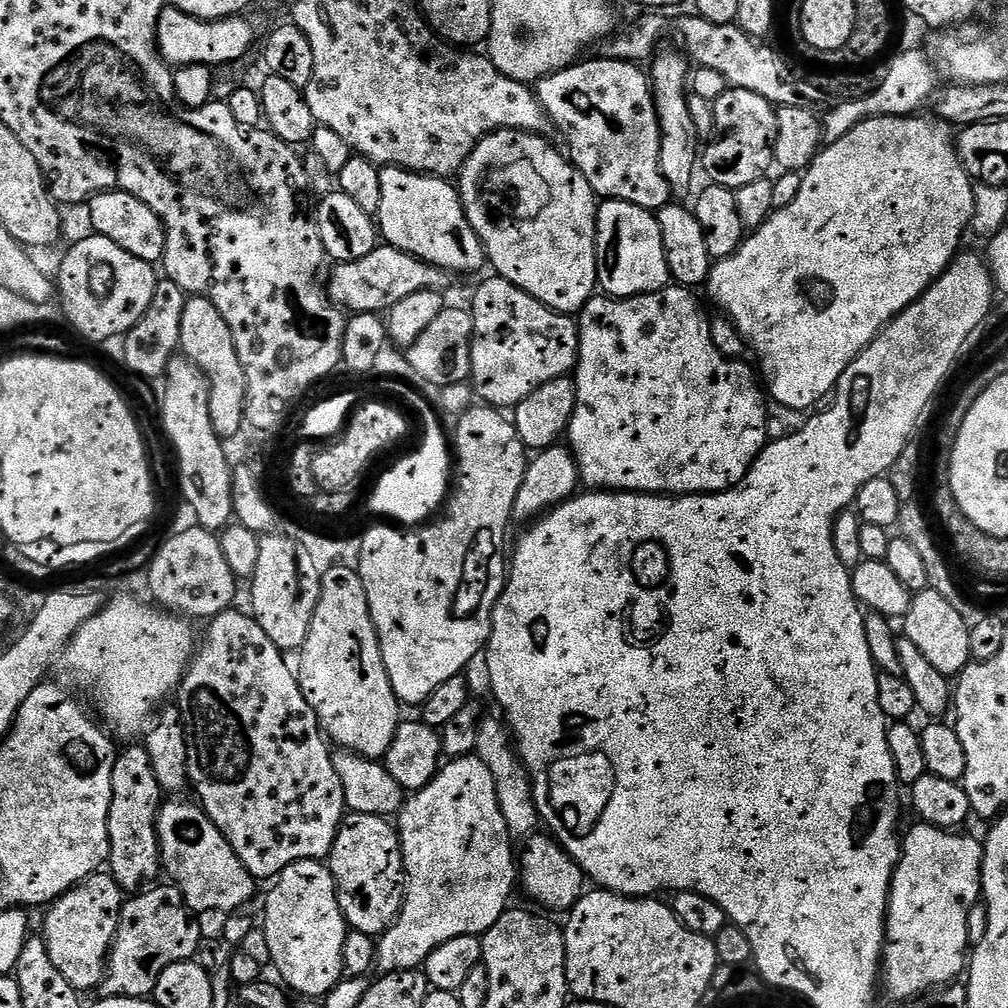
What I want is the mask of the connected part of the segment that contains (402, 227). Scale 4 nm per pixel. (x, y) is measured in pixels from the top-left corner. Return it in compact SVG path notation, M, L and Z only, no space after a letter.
M387 166L380 168L380 181L382 182L382 202L380 203L380 211L378 213L378 232L382 237L383 243L390 248L397 248L406 254L410 254L414 258L418 258L427 264L433 264L439 268L445 268L447 272L459 274L459 272L476 272L480 267L485 267L486 257L484 247L478 238L478 234L474 234L474 230L470 226L470 222L464 213L464 203L460 201L460 194L455 183L449 182L442 176L430 176L418 172L407 172L405 168L389 168Z

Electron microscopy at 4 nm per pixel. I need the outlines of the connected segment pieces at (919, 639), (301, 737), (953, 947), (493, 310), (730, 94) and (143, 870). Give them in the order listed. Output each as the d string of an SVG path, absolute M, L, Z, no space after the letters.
M927 587L913 595L910 610L902 617L902 632L910 638L910 642L914 642L914 646L918 646L918 650L922 650L922 655L930 662L930 666L936 667L943 676L956 678L972 660L970 638L964 619L965 613L959 612L953 604L946 602L942 594Z
M229 610L220 613L211 621L208 628L208 645L204 649L197 651L193 655L184 679L180 681L178 689L178 707L180 710L180 723L184 726L186 734L186 750L188 751L188 779L191 787L196 787L198 803L208 817L218 826L218 830L230 842L234 854L246 866L250 875L255 876L257 881L271 881L279 876L286 866L290 866L299 860L318 860L323 861L332 855L332 844L336 841L336 832L340 828L340 822L346 815L346 805L344 803L344 791L342 782L334 770L332 752L330 751L329 741L323 732L320 731L320 723L316 721L314 710L306 702L306 698L300 689L300 681L297 673L287 664L285 653L281 652L270 638L266 638L266 630L258 626L256 617L247 611L236 612Z
M923 822L917 823L917 828L912 828L902 840L900 850L900 860L896 864L896 869L892 875L892 888L888 891L888 918L884 926L884 950L882 953L882 988L889 992L896 1000L915 1001L917 998L923 997L925 994L942 988L946 984L953 983L957 979L956 976L965 971L966 953L969 951L970 945L966 938L966 918L970 914L970 910L978 903L982 896L982 885L980 882L980 867L984 864L984 845L979 839L975 840L972 836L963 836L963 831L949 830L947 828L935 828L932 824Z
M489 275L489 280L484 280L476 288L476 293L472 296L472 304L470 303L470 311L472 313L472 345L470 346L470 362L472 363L472 375L470 377L470 385L481 396L485 405L491 406L497 410L512 410L517 404L521 404L526 397L534 394L534 390L538 390L538 386L546 386L546 382L554 382L558 378L568 376L576 367L576 359L578 358L578 342L580 341L580 330L577 321L571 315L563 312L556 312L553 308L547 308L542 302L538 302L538 298L534 298L530 294L526 294L526 290L522 290L518 286L514 286L514 282L504 280L498 275Z
M729 87L727 92L722 94L714 102L716 110L716 131L712 145L705 147L702 152L702 172L709 177L711 183L721 184L724 188L733 190L747 186L749 182L758 182L769 175L768 167L771 169L774 164L772 151L776 141L776 108L766 98L754 94L750 90Z
M136 746L125 747L128 749L125 752L123 749L114 762L112 801L108 815L110 850L106 864L111 876L120 883L121 888L140 890L149 883L147 880L162 868L160 840L156 836L156 818L162 803L162 793L158 778L154 778L154 766L150 762L147 747L132 747Z

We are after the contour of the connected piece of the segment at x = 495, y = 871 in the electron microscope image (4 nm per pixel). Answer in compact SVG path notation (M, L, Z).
M473 754L449 759L437 771L436 777L426 787L418 789L405 799L404 807L398 813L399 820L400 853L404 859L404 874L406 877L404 904L400 907L400 914L396 921L389 926L387 932L379 937L376 946L375 967L377 969L381 968L379 971L384 974L389 972L411 972L419 969L428 955L434 950L438 950L438 946L442 946L442 942L450 942L450 938L483 937L484 933L490 930L490 926L494 926L494 922L498 922L500 915L509 907L508 899L512 896L512 887L517 887L518 884L518 860L516 856L512 857L514 841L508 832L506 818L502 818L502 806L498 806L498 790L494 786L494 774L490 774L490 766L486 766L486 762L482 762L479 756Z

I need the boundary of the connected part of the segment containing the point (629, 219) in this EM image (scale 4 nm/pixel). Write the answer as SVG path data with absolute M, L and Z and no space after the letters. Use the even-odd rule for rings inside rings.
M604 200L596 210L596 278L599 287L613 298L641 296L669 287L666 250L662 246L662 230L656 221L656 212L634 206L634 202Z

